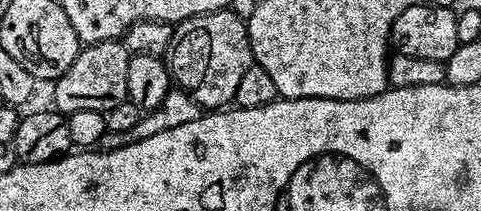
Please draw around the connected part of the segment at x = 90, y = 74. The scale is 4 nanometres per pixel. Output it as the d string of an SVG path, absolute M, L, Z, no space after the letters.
M121 39L85 45L76 54L76 62L68 66L68 70L59 80L53 81L53 107L63 114L76 110L96 110L105 114L111 112L116 106L127 103L128 62L131 55Z

